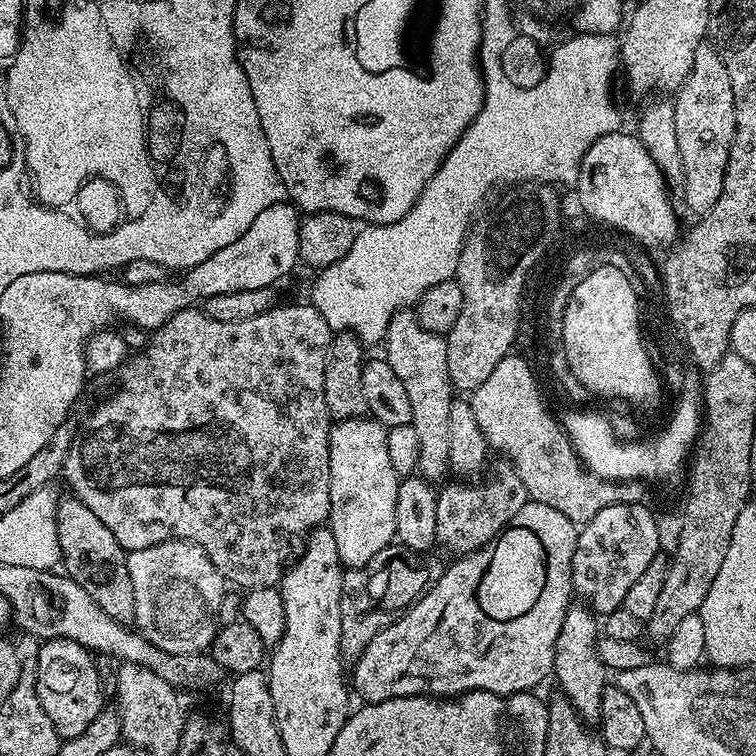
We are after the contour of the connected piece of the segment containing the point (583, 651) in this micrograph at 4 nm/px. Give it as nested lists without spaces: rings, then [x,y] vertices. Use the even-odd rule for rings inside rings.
[[[580,602],[569,604],[562,618],[562,630],[558,630],[552,670],[554,680],[560,683],[559,691],[572,703],[577,714],[586,722],[599,721],[602,690],[610,684],[609,669],[604,667],[602,658],[596,649],[597,639],[597,613]]]

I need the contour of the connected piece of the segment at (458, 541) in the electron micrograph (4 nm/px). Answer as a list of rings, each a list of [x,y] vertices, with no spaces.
[[[500,463],[485,480],[480,480],[477,484],[468,484],[472,482],[460,482],[464,484],[445,483],[443,485],[445,488],[441,487],[437,491],[438,530],[436,531],[436,542],[441,549],[444,547],[448,552],[456,552],[452,554],[467,554],[487,549],[503,532],[504,527],[512,521],[514,514],[518,514],[518,510],[522,510],[522,506],[528,504],[530,497],[526,486],[522,486],[522,478],[518,478],[518,474],[511,464]]]

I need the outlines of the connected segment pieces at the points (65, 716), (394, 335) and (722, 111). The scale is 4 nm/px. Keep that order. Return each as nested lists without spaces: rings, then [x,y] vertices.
[[[58,638],[45,640],[40,645],[36,667],[36,689],[46,710],[46,718],[54,722],[54,730],[64,740],[80,736],[99,714],[106,697],[100,691],[100,679],[93,653],[78,642]]]
[[[401,310],[390,318],[388,332],[384,335],[382,349],[383,355],[388,361],[390,370],[402,378],[402,386],[406,386],[406,394],[410,397],[410,412],[412,414],[412,427],[418,438],[418,456],[415,471],[420,477],[429,482],[443,481],[444,475],[449,475],[450,465],[450,406],[454,399],[452,379],[446,366],[446,354],[448,353],[447,339],[441,333],[431,332],[412,310]]]
[[[711,43],[698,46],[694,66],[675,93],[674,103],[674,130],[678,134],[678,150],[682,153],[684,171],[684,204],[701,217],[708,213],[710,206],[714,206],[722,194],[730,146],[736,133],[736,107],[730,74],[726,74],[726,66]]]

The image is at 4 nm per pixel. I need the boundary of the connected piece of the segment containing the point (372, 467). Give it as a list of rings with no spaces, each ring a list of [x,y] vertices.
[[[371,418],[338,420],[328,429],[330,510],[327,523],[334,534],[334,542],[338,542],[340,563],[348,570],[363,569],[396,540],[394,509],[401,477],[390,462],[388,431]]]

